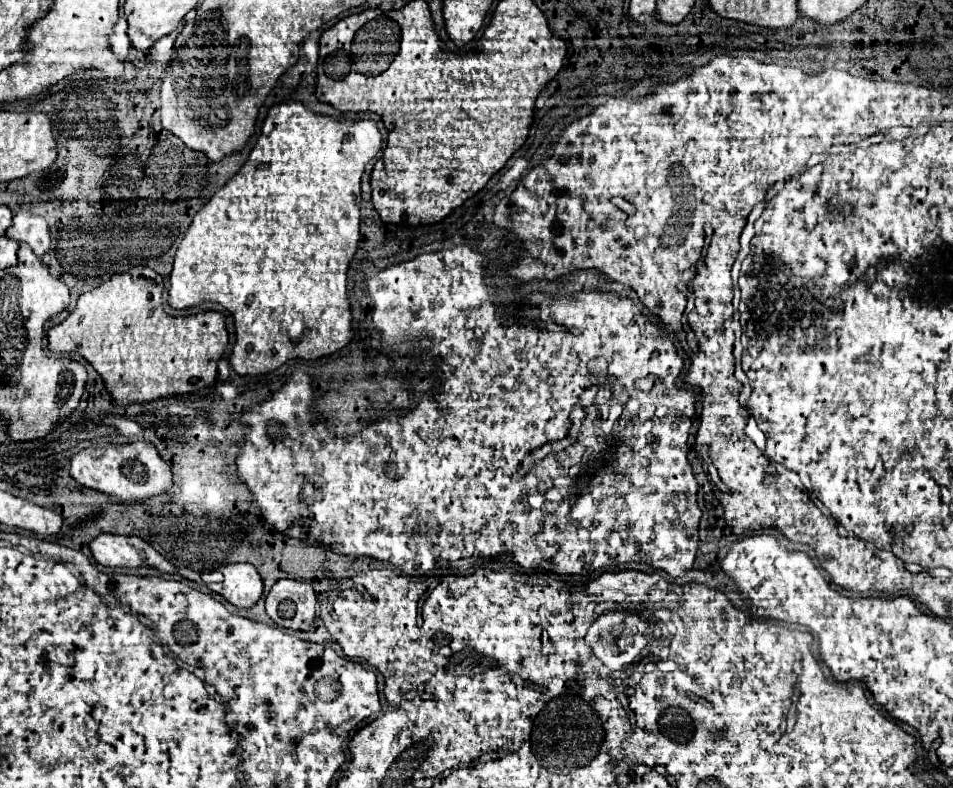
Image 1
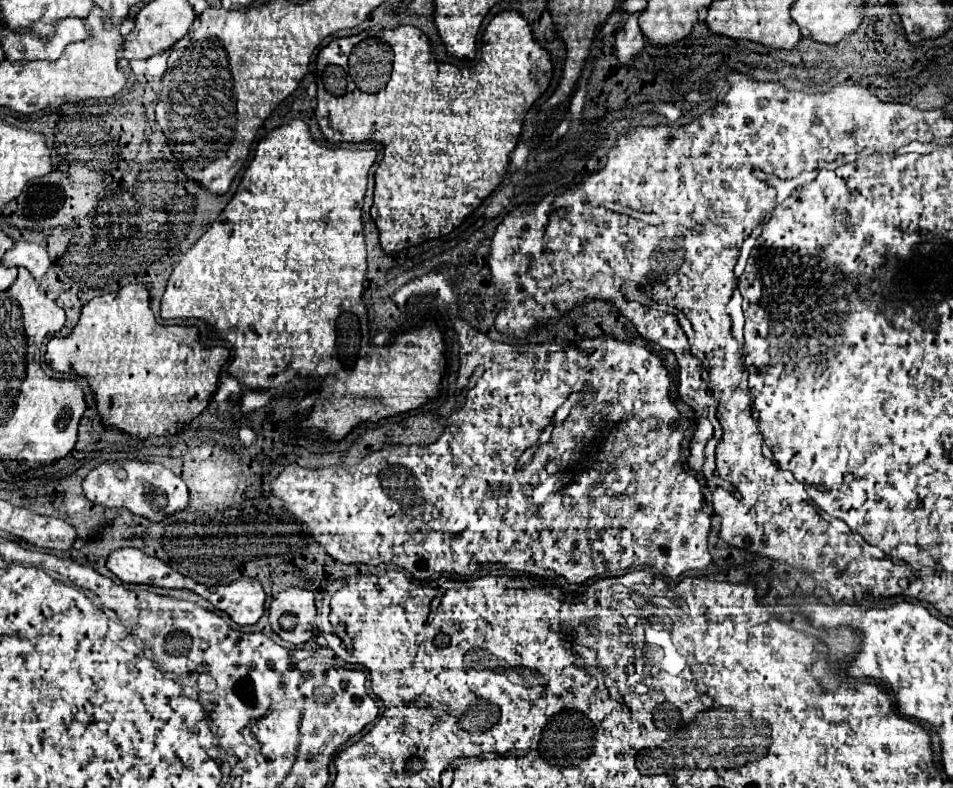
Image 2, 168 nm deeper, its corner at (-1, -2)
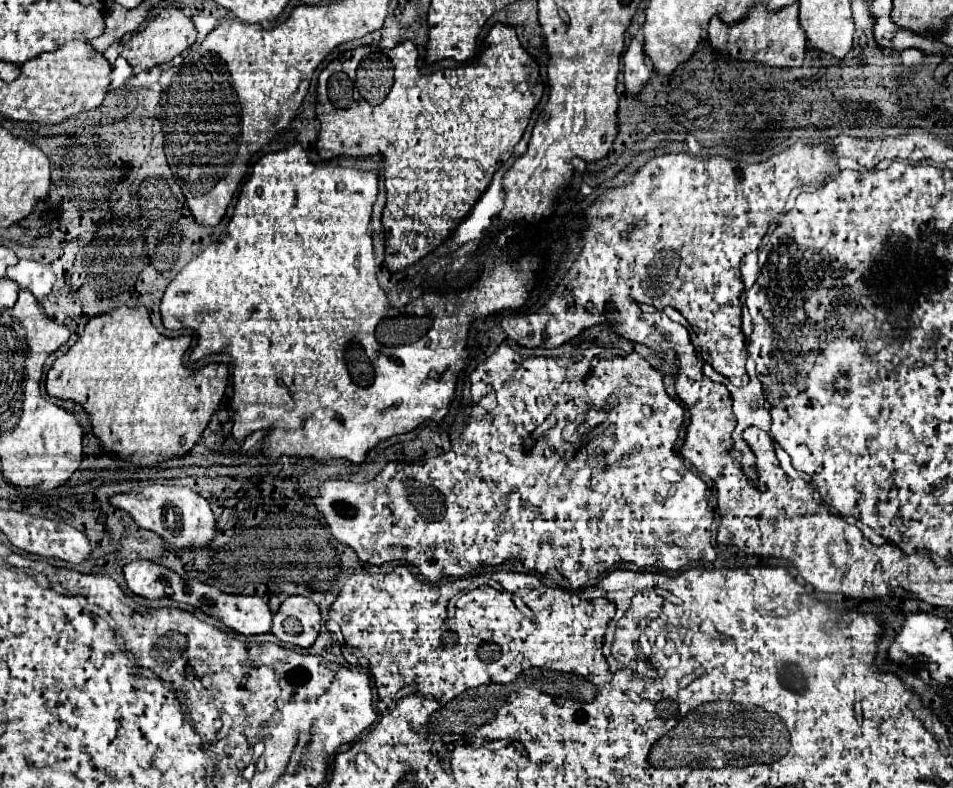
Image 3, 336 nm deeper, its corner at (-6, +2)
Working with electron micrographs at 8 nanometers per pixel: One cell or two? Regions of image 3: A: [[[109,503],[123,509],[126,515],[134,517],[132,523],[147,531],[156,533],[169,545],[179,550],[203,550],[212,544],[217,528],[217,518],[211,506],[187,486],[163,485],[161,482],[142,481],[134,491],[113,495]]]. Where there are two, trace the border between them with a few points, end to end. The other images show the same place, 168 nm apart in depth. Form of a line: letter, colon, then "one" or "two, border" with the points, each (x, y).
A: one

